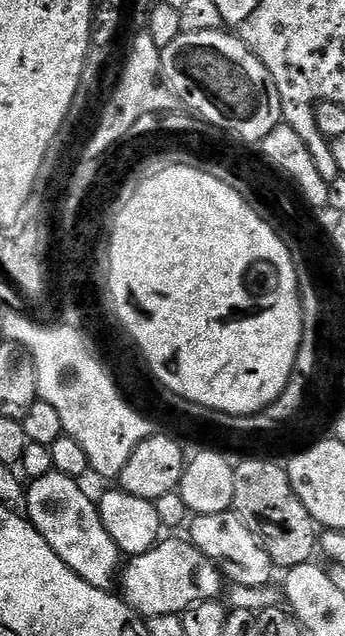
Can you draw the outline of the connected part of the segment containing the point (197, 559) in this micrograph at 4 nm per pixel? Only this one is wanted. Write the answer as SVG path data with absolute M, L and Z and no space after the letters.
M163 539L149 551L130 558L121 569L121 589L122 585L122 600L143 619L174 613L182 615L189 607L222 598L225 593L222 571L187 539Z

